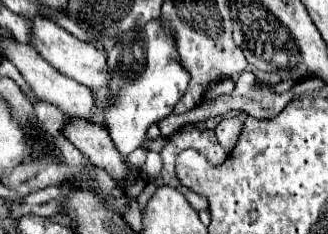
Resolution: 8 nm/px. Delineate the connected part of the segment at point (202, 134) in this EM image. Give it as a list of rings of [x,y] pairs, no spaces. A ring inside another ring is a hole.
[[[189,127],[189,129],[181,129],[177,131],[175,135],[171,135],[167,139],[167,145],[163,147],[163,175],[155,181],[155,183],[147,183],[143,193],[139,195],[139,207],[143,209],[147,199],[153,195],[153,189],[157,189],[157,185],[171,185],[175,187],[177,191],[181,191],[187,201],[191,203],[193,209],[201,211],[201,209],[207,209],[207,197],[205,195],[199,195],[199,193],[193,193],[191,189],[187,189],[185,185],[181,185],[177,173],[175,173],[175,161],[177,161],[177,155],[183,151],[183,149],[195,149],[195,151],[203,151],[205,157],[211,157],[211,165],[221,165],[225,159],[227,159],[227,153],[223,151],[223,147],[219,145],[213,129],[199,129],[199,127]]]

